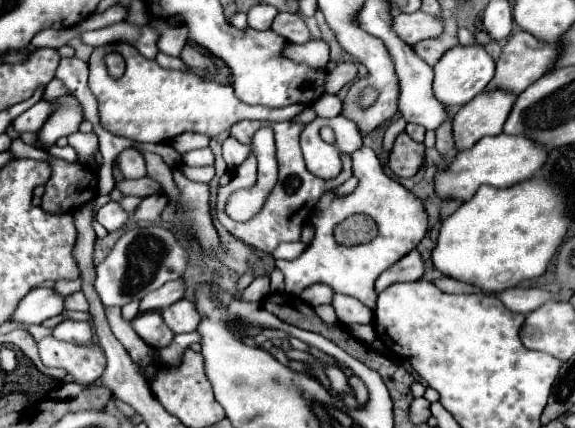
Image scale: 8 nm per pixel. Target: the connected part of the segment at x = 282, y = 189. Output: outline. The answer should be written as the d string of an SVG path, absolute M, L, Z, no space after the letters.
M243 120L239 123L235 123L231 127L231 135L243 144L251 144L252 137L259 127L271 127L273 133L275 133L275 155L277 155L277 163L279 163L279 181L275 185L275 189L271 191L271 197L267 199L265 203L265 209L261 209L261 213L257 213L257 217L253 217L251 221L247 223L233 223L227 215L225 215L225 203L229 199L229 195L237 189L243 189L243 187L251 187L255 183L255 177L257 177L257 159L255 155L251 153L237 169L235 169L235 175L231 179L229 185L225 187L219 187L217 191L217 217L219 217L219 223L237 239L241 239L243 243L263 251L263 253L273 253L277 249L279 243L283 241L299 241L301 239L301 229L305 225L305 221L309 219L309 215L313 213L317 201L321 199L323 193L339 187L341 183L345 183L353 173L351 173L351 156L347 153L341 155L343 171L339 177L335 179L329 179L329 181L323 181L319 177L313 177L307 167L305 167L305 161L303 161L303 155L301 155L301 149L299 149L299 135L303 131L303 123L297 123L297 121L285 121L285 123L273 123L273 121L254 121Z

